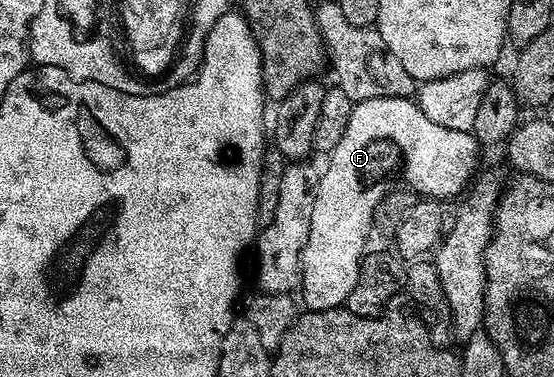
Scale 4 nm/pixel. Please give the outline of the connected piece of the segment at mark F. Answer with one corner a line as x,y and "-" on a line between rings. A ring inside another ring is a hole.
395,96
353,103
346,134
327,157
328,169
321,174
320,180
318,176
314,188
316,197
310,214
310,238
306,242
306,250
302,250
302,278
298,289
302,304
304,299
303,307
310,312
321,312
347,305
350,290
354,290
354,282
358,282
360,262
366,255
364,243
372,232
374,210
382,198
393,191
392,179
396,175
405,176
412,183
410,188
413,193
447,202
451,196
459,197
473,183
480,152
482,146
471,131
450,130
446,126
438,126
438,122
430,122
415,99

